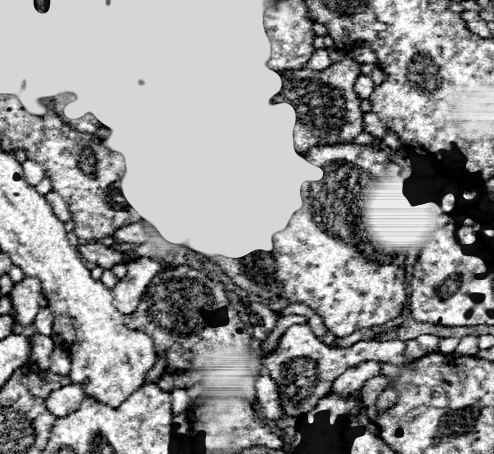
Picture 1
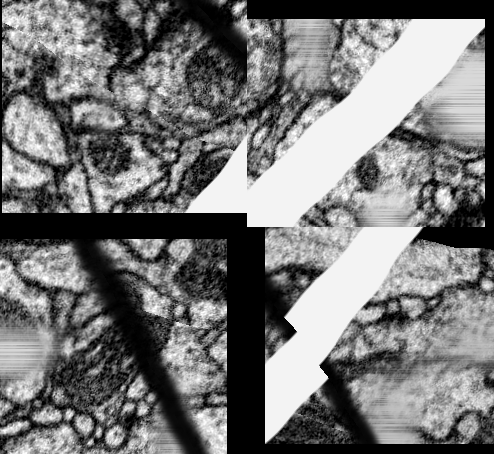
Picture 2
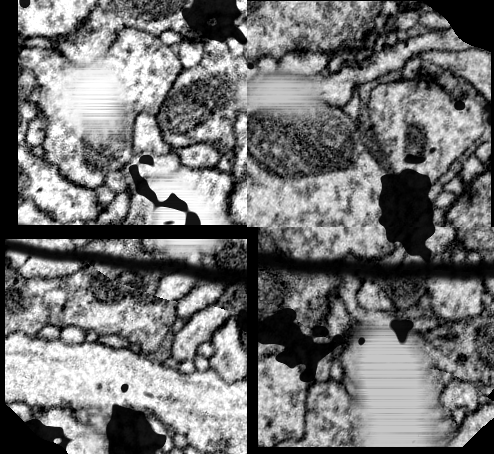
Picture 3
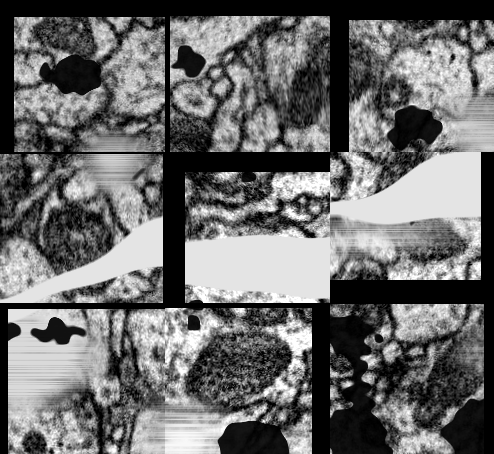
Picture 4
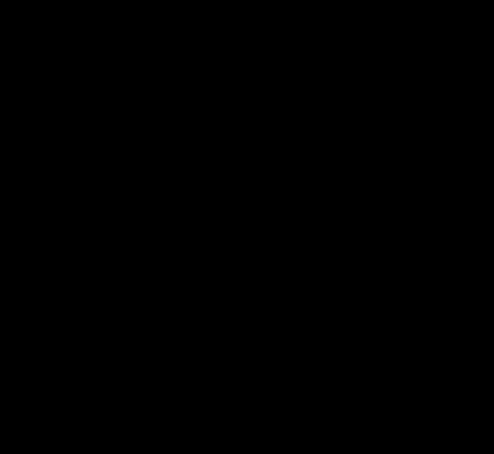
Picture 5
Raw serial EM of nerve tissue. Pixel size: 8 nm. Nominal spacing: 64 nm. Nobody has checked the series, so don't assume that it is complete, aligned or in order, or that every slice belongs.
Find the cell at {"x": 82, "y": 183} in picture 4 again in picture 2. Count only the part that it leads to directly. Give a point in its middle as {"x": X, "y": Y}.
{"x": 98, "y": 115}

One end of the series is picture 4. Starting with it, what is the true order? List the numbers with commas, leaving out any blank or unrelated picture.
4, 3, 1, 2

